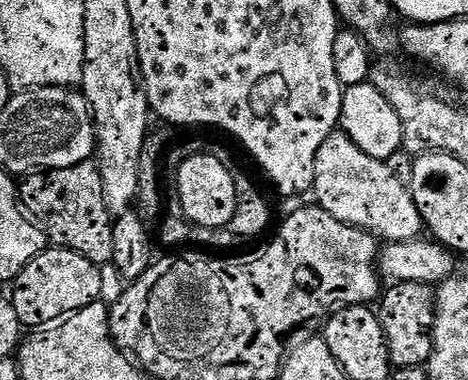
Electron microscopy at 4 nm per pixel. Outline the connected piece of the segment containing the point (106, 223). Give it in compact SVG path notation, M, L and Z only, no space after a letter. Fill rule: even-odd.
M95 161L79 162L61 170L29 172L23 175L19 183L18 197L53 247L78 252L101 268L112 262L114 215L108 211L100 167Z

